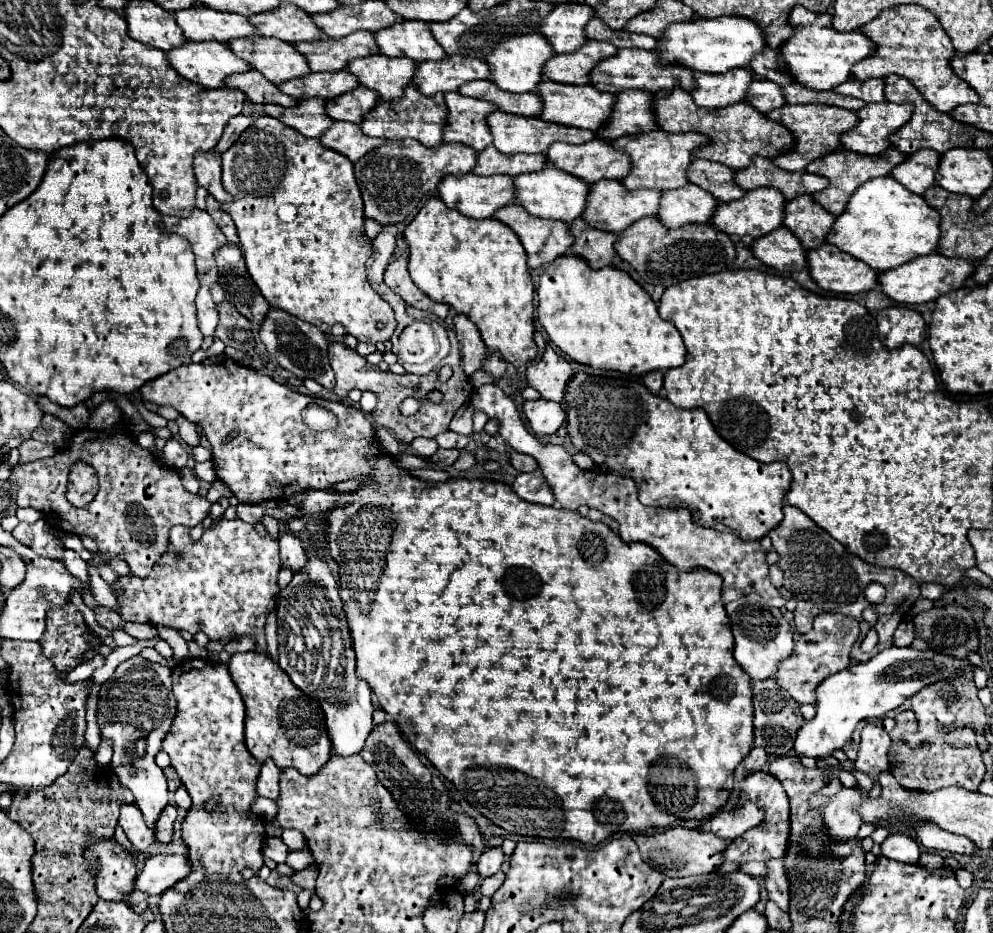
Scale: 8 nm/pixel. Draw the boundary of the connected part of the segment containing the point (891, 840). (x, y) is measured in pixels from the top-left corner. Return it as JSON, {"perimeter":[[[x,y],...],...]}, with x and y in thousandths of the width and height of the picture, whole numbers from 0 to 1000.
{"perimeter":[[[902,891],[892,897],[888,904],[888,916],[900,923],[910,923],[910,925],[922,925],[926,919],[926,906],[920,897],[914,893]]]}

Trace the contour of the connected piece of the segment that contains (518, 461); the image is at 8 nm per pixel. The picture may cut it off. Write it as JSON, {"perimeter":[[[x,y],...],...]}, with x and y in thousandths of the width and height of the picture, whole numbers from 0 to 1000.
{"perimeter":[[[510,478],[510,481],[514,483],[514,494],[516,494],[516,498],[522,503],[522,505],[540,505],[540,503],[544,503],[544,498],[542,498],[542,494],[538,492],[538,490],[534,490],[534,488],[528,488],[528,486],[520,486],[520,483],[516,483],[514,478]]]}

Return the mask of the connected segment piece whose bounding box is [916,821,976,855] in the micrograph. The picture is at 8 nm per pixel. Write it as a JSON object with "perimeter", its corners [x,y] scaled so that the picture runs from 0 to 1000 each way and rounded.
{"perimeter":[[[928,880],[922,884],[924,901],[933,910],[943,910],[943,912],[957,912],[957,914],[967,914],[967,916],[979,916],[983,912],[983,906],[975,901],[975,897],[959,895],[945,884],[939,884],[939,880]]]}

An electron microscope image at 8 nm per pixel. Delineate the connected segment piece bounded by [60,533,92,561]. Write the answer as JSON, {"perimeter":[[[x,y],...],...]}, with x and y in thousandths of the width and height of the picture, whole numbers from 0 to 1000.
{"perimeter":[[[62,571],[60,573],[60,578],[62,578],[62,584],[66,586],[66,588],[75,588],[75,591],[79,591],[87,601],[91,601],[93,599],[93,593],[91,591],[87,591],[85,586],[83,586],[83,582],[81,582],[81,576],[77,576],[77,573],[66,573],[66,571]]]}

